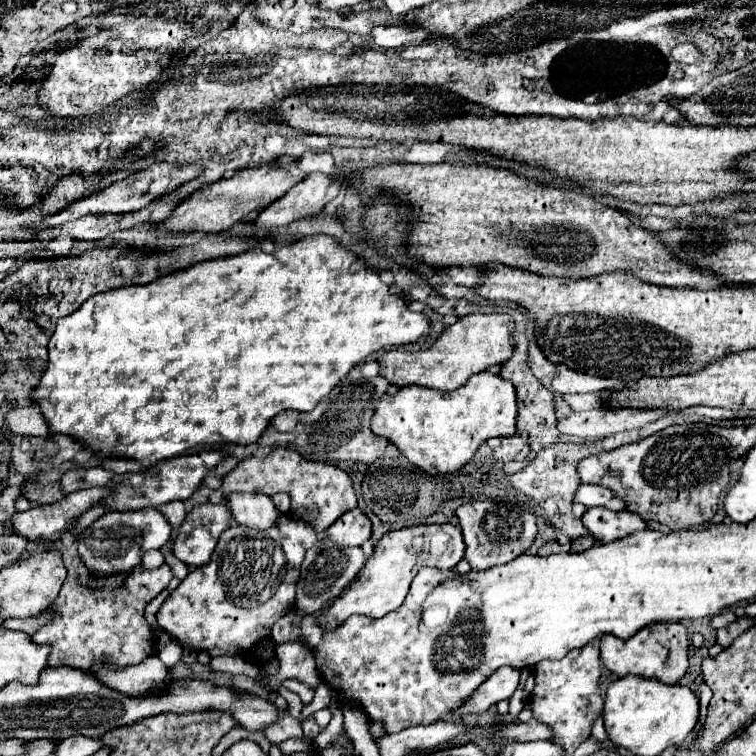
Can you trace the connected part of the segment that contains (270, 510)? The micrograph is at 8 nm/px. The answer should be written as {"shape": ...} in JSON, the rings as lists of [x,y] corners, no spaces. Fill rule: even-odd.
{"shape":[[[237,493],[229,495],[227,499],[233,517],[239,525],[255,529],[255,531],[267,531],[277,527],[279,517],[283,513],[275,507],[273,499],[263,493]]]}

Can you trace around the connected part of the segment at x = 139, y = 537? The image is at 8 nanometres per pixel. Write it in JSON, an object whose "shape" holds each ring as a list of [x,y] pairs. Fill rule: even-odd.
{"shape":[[[157,509],[139,511],[111,511],[97,519],[79,535],[79,553],[83,563],[99,575],[111,575],[117,571],[129,571],[141,563],[149,549],[161,549],[171,535],[167,519]]]}

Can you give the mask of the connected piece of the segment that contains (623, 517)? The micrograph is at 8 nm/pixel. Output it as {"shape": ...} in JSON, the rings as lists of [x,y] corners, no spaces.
{"shape":[[[601,507],[587,509],[581,521],[587,527],[587,531],[603,543],[611,543],[615,539],[621,539],[635,531],[645,529],[645,521],[639,515],[633,515],[629,511],[615,513],[615,511],[601,509]]]}

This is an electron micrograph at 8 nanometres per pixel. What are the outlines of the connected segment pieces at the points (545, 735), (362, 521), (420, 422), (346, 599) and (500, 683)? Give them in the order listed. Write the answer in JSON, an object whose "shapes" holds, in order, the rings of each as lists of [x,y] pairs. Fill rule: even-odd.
{"shapes":[[[[535,719],[527,723],[509,725],[501,731],[501,735],[507,739],[517,739],[517,741],[553,741],[555,739],[553,729],[547,727],[545,723],[537,723]]],[[[361,509],[347,511],[343,517],[339,517],[327,531],[327,539],[331,539],[335,545],[341,547],[355,547],[363,545],[371,537],[371,521]]],[[[483,371],[473,375],[469,383],[461,385],[455,391],[437,391],[429,387],[401,387],[395,395],[385,393],[381,403],[371,419],[371,429],[375,435],[385,437],[395,443],[395,447],[417,467],[429,475],[453,473],[461,469],[477,451],[481,443],[491,437],[513,437],[517,431],[517,393],[515,385],[501,375]]],[[[451,523],[417,525],[417,527],[407,527],[407,529],[385,533],[383,539],[377,541],[375,553],[367,559],[365,567],[359,571],[355,585],[349,591],[345,591],[329,609],[325,609],[323,619],[319,619],[319,623],[323,623],[321,627],[323,629],[333,629],[333,627],[341,625],[353,613],[367,615],[367,617],[383,617],[383,615],[399,609],[403,605],[407,593],[409,593],[413,577],[417,575],[417,571],[421,567],[435,567],[435,569],[441,569],[441,571],[449,571],[449,569],[455,569],[455,565],[463,559],[463,553],[465,553],[465,543],[463,543],[463,537],[461,537],[461,529],[457,525],[451,525]]],[[[501,667],[497,669],[487,681],[485,685],[479,687],[477,695],[473,695],[473,699],[469,699],[469,703],[465,703],[465,707],[457,709],[455,715],[467,715],[467,713],[483,713],[487,711],[493,703],[499,703],[501,699],[509,699],[513,695],[513,691],[517,689],[519,683],[519,669],[515,667]]]]}

